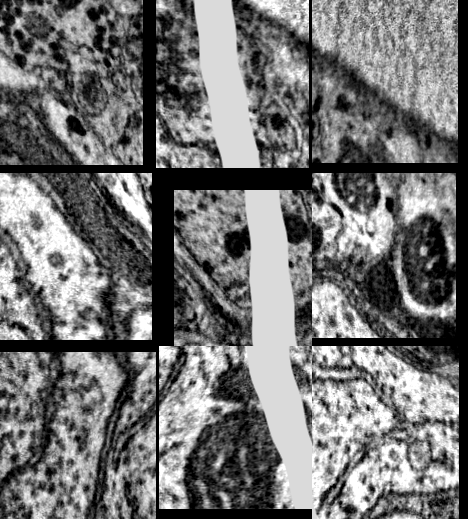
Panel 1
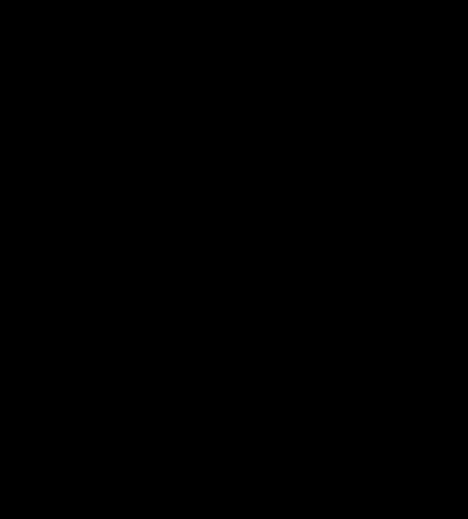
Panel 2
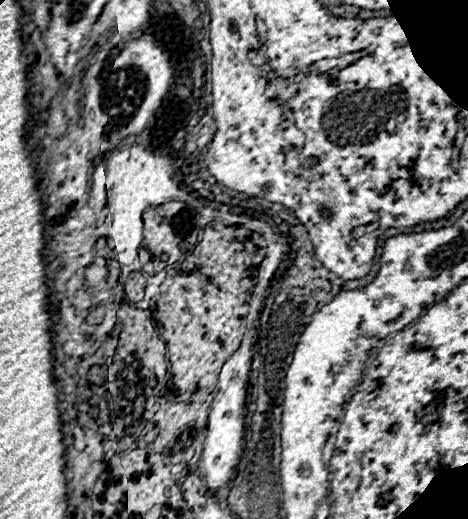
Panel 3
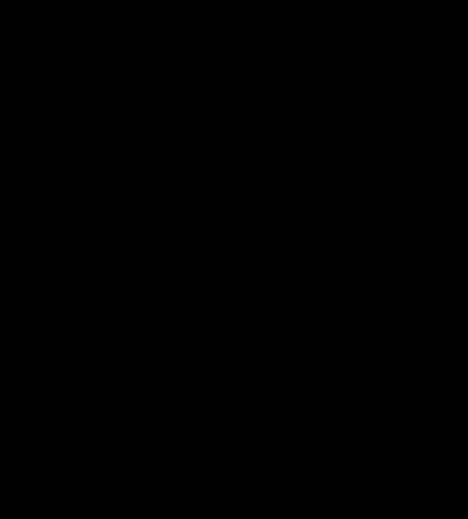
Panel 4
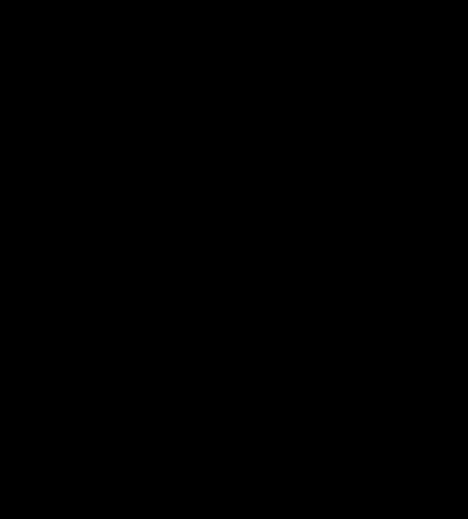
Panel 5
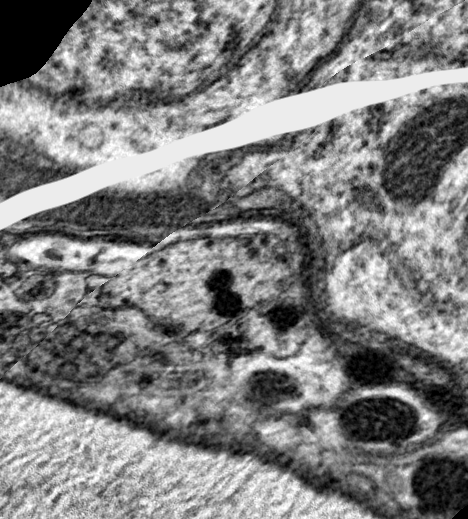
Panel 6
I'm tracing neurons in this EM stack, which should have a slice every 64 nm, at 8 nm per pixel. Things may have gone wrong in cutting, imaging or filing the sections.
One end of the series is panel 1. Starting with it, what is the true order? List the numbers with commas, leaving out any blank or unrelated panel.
1, 6, 3

